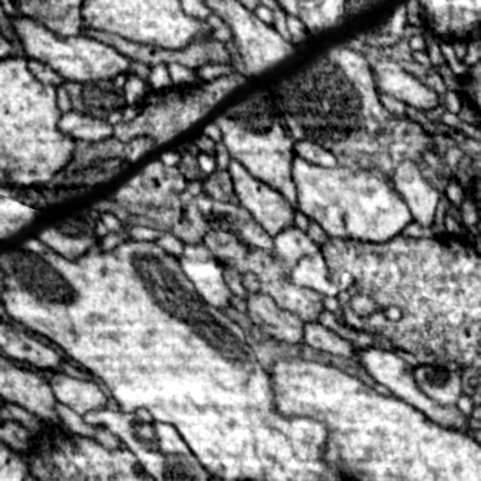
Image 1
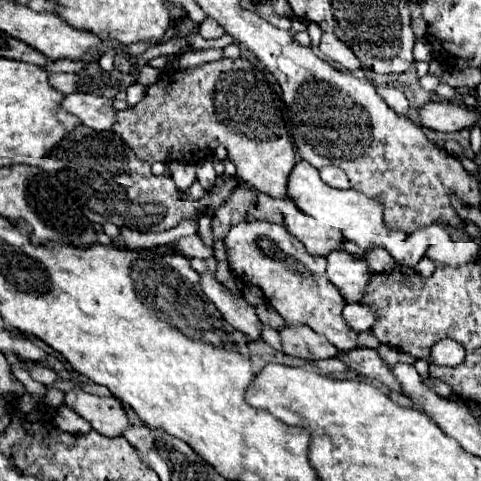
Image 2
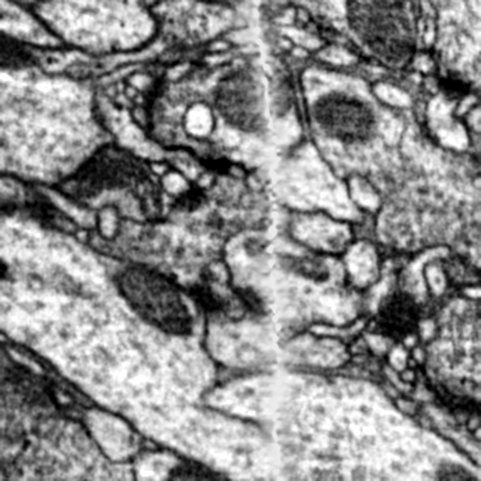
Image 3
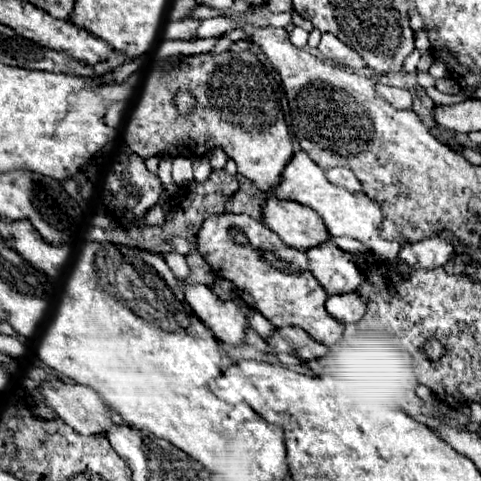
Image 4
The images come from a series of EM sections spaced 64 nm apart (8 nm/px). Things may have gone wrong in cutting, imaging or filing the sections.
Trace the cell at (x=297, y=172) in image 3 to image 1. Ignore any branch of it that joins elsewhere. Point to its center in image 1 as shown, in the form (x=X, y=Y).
(x=365, y=205)

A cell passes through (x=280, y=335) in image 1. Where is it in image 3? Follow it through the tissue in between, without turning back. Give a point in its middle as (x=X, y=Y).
(x=306, y=350)

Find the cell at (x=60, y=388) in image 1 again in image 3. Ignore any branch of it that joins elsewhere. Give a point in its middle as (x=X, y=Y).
(x=120, y=442)

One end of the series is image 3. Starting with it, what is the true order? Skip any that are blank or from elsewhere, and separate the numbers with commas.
3, 4, 2, 1

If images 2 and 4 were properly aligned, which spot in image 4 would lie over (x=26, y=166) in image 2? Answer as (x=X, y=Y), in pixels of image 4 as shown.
(x=29, y=171)

